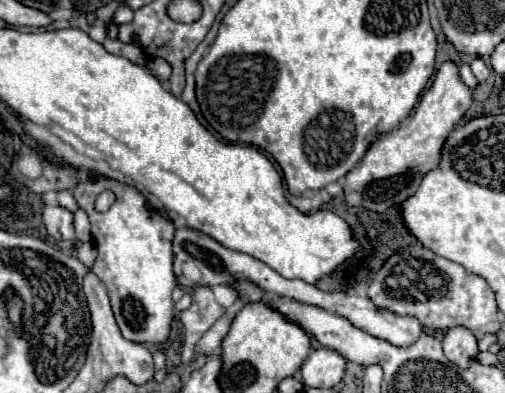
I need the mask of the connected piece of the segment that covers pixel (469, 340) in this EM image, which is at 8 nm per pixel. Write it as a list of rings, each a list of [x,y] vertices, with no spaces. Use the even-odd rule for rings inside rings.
[[[462,325],[452,327],[444,335],[442,345],[444,345],[444,355],[460,367],[468,367],[468,361],[478,355],[478,341],[474,333]]]

